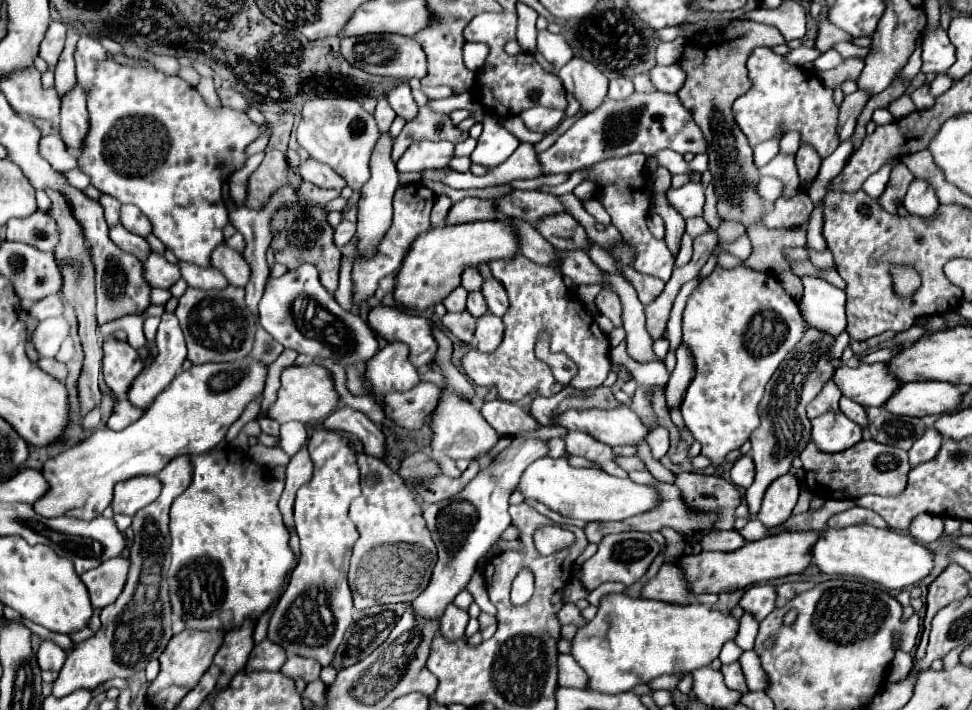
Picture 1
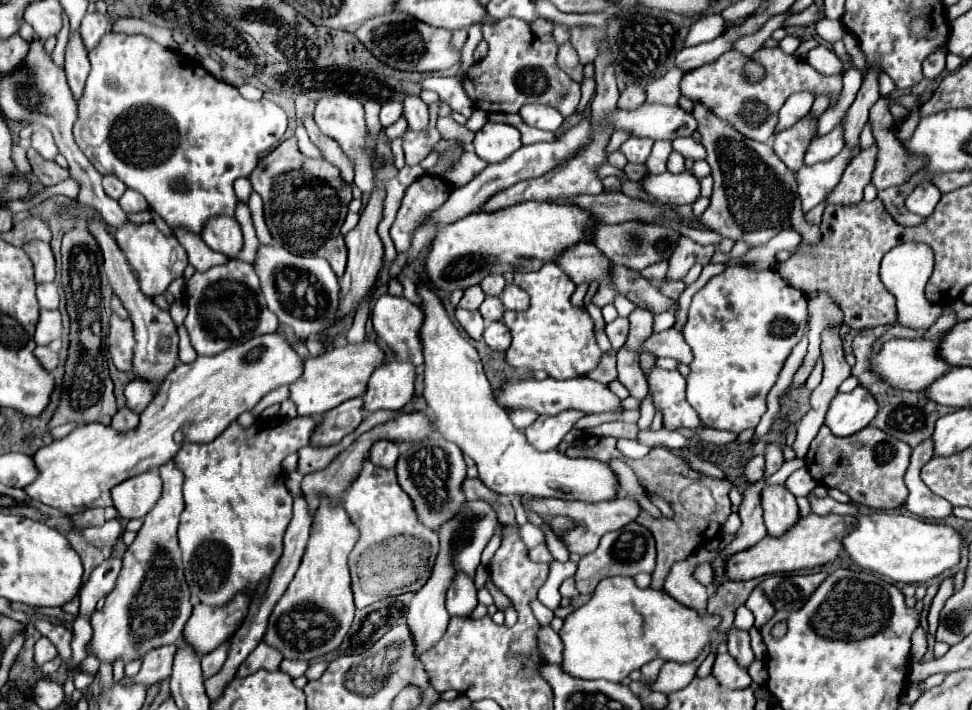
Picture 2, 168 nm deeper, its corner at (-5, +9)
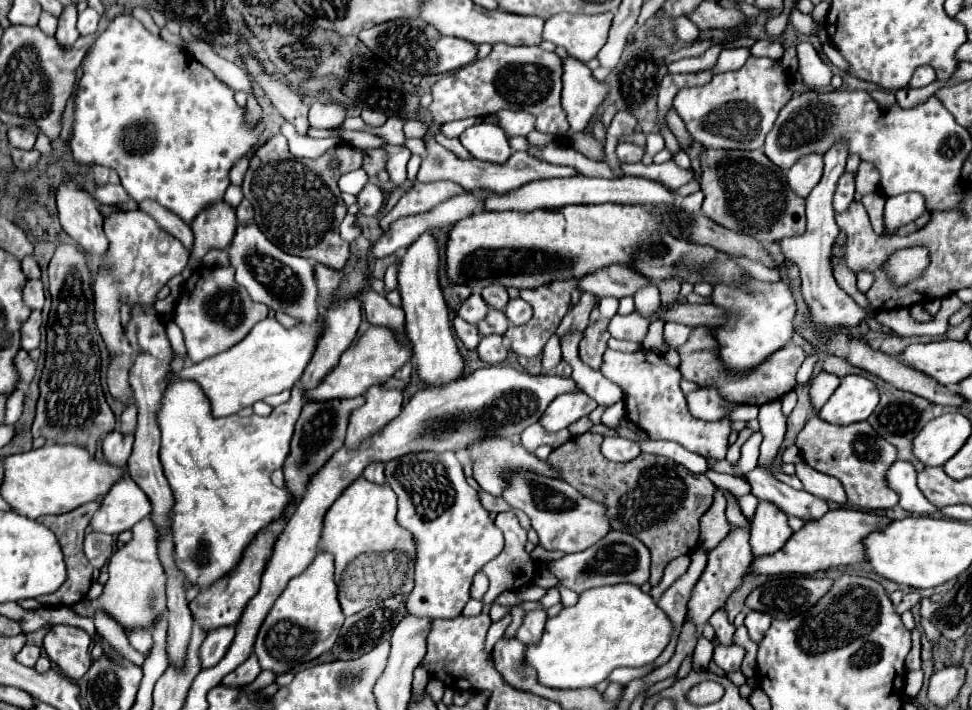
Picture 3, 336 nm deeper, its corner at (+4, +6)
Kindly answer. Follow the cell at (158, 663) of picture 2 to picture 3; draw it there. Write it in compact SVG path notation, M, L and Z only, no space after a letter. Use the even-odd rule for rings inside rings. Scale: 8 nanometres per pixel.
M137 628L137 630L127 630L127 638L131 642L131 646L141 652L143 656L149 656L151 646L153 646L153 636L145 630L145 628Z

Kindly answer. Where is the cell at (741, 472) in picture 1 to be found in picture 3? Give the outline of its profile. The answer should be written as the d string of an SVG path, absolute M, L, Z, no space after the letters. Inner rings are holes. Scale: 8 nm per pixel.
M757 466L755 470L747 472L747 482L753 488L753 496L759 500L773 502L777 508L787 512L789 516L797 516L805 522L819 520L823 514L829 512L829 506L825 500L805 492L805 490L793 490L787 484L779 482L769 470Z

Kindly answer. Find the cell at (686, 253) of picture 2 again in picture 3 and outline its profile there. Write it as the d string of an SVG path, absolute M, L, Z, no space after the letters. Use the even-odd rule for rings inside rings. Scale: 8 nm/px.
M661 280L657 284L659 292L661 292L661 300L663 304L673 304L677 302L679 298L679 288L681 288L681 282L679 280Z

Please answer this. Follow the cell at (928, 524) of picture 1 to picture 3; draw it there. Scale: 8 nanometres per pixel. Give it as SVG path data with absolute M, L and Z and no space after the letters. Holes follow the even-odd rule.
M897 460L893 466L887 470L887 486L897 492L899 496L899 506L911 514L921 514L929 516L935 514L939 508L933 506L929 500L925 500L923 492L917 488L915 482L915 466L911 462Z

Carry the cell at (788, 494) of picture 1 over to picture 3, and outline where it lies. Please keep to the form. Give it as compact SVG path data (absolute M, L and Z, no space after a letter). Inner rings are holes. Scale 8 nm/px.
M759 502L757 510L755 510L755 516L751 520L751 548L753 548L753 554L755 556L763 556L763 554L773 554L777 552L785 540L793 534L791 526L787 524L787 514L783 510L779 510L775 504L771 502Z

